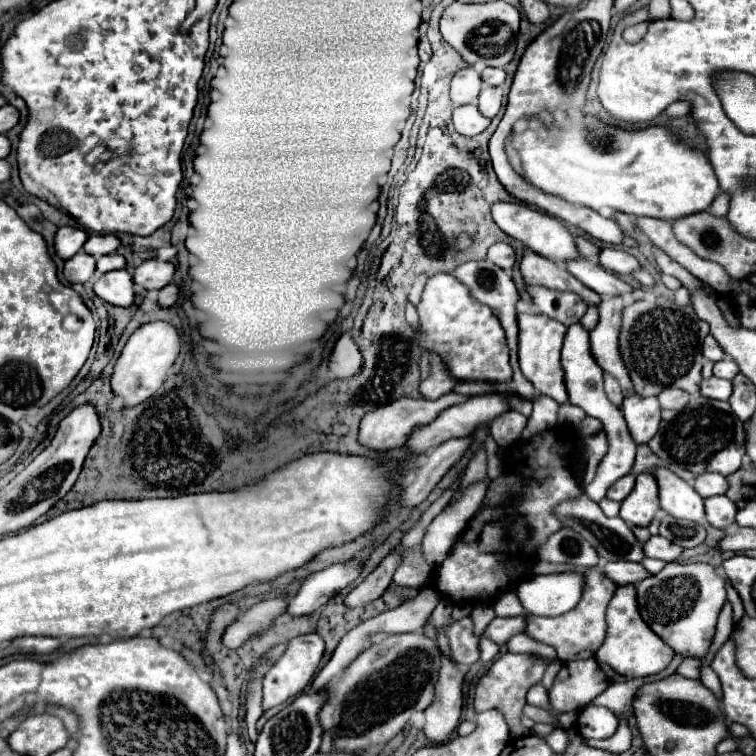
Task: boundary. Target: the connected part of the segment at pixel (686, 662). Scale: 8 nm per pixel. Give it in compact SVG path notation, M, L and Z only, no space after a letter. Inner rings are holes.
M684 658L684 660L682 660L682 664L678 666L678 670L676 670L676 672L678 672L680 676L700 678L700 670L698 670L698 668L700 668L700 664L702 664L700 660L694 660L694 658Z

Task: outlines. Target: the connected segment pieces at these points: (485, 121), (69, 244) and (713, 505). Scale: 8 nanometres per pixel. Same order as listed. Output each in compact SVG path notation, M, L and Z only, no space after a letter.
M466 104L466 106L454 108L452 122L454 122L454 128L462 136L476 136L476 134L480 134L480 132L484 132L488 128L490 118L482 116L480 110L474 104Z
M64 226L64 228L60 228L60 230L56 232L54 250L56 250L56 254L58 254L62 260L68 260L68 258L72 258L76 252L82 250L86 238L88 238L88 232L86 232L86 230Z
M710 496L706 498L706 518L714 528L726 530L734 518L736 518L736 504L732 504L732 500L728 500L726 496Z

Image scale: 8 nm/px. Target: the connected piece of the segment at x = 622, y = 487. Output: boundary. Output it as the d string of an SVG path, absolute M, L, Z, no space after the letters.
M626 474L614 482L614 486L608 490L608 498L622 502L632 492L632 488L634 488L634 474Z

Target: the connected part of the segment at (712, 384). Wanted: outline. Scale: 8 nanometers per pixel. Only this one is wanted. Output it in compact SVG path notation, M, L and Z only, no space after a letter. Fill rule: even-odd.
M708 378L702 380L700 384L700 396L708 396L712 400L728 400L732 394L732 382L730 380L722 380L722 378Z

